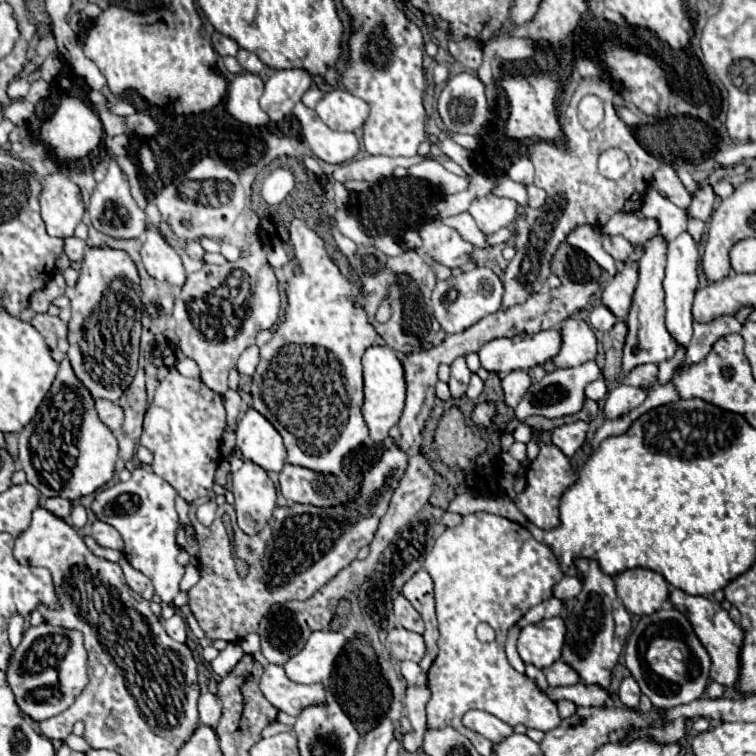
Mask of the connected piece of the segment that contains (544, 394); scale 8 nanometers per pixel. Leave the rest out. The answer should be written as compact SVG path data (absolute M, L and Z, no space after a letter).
M587 361L587 363L583 363L579 367L573 367L573 369L549 371L541 381L531 383L531 387L527 389L527 395L523 395L523 399L515 407L515 417L523 423L531 415L541 415L541 417L547 417L547 419L573 415L583 407L583 401L585 401L583 389L585 389L585 385L599 379L599 377L601 377L601 369L597 367L595 361Z

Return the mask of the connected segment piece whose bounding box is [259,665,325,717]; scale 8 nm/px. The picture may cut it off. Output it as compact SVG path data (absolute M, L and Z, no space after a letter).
M267 665L259 683L265 699L275 705L279 711L297 717L307 705L325 701L325 687L317 685L299 685L285 677L283 667Z

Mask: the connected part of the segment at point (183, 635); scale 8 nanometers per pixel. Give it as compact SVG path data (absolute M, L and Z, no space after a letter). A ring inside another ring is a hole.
M173 615L173 617L167 619L163 625L165 625L165 631L169 633L171 639L175 639L175 641L179 641L179 643L185 643L185 639L187 639L187 627L185 627L183 617Z

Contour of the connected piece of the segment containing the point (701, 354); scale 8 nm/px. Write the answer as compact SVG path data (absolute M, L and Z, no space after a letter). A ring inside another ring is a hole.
M721 315L719 319L713 319L711 323L693 323L693 339L687 347L687 357L685 363L697 363L701 359L707 357L707 353L711 351L713 343L729 333L739 333L741 331L741 323L739 321L731 321L733 317L729 315Z

